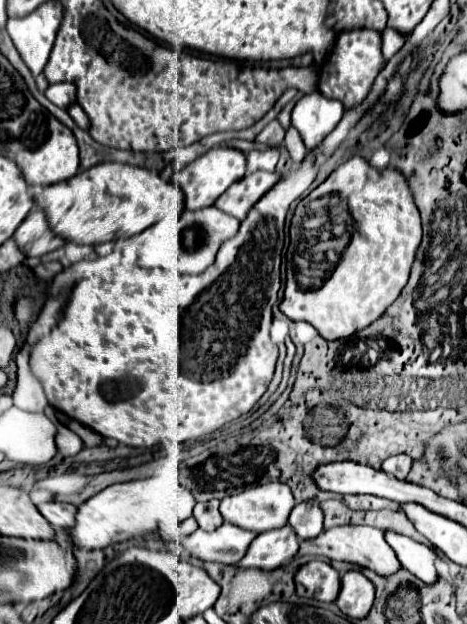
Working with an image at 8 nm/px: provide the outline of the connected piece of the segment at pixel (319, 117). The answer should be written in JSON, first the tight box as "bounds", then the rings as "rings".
{"bounds":[291,91,343,149],"rings":[[[319,91],[303,95],[291,117],[291,125],[301,133],[301,139],[307,149],[317,147],[341,121],[343,105],[335,99],[323,97]]]}

